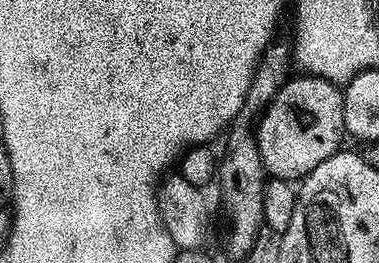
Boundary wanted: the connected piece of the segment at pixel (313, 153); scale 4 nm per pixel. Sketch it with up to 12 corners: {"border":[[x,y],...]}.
{"border":[[292,75],[253,135],[268,177],[302,181],[345,140],[343,94]]}

